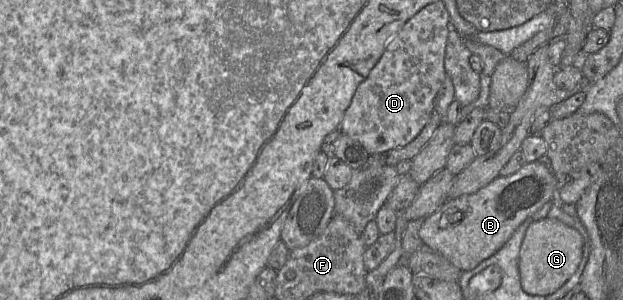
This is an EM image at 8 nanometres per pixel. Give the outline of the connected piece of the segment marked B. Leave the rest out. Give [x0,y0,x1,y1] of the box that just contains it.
[418,160,557,272]

